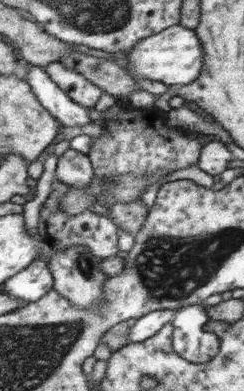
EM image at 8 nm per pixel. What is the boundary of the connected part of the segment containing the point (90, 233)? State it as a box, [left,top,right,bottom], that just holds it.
[37,178,118,260]

